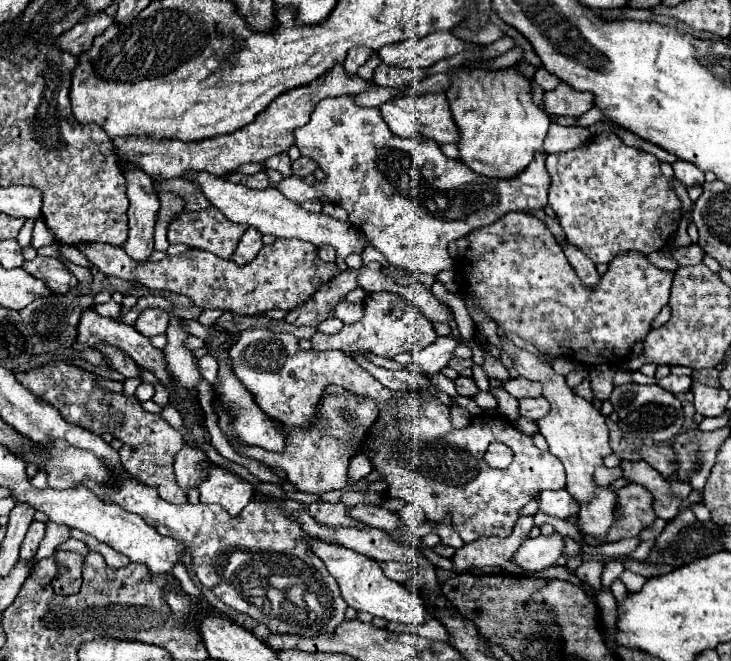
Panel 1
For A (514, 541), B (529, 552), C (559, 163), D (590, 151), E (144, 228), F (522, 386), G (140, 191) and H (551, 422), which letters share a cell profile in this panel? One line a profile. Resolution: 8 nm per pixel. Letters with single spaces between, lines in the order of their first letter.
A
B
C D
E G
F
H

